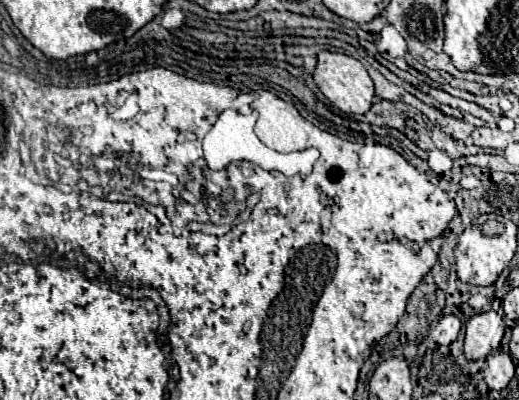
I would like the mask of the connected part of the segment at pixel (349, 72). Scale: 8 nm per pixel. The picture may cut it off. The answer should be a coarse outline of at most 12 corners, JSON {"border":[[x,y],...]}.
{"border":[[318,53],[312,73],[344,113],[372,107],[374,83],[350,55]]}

